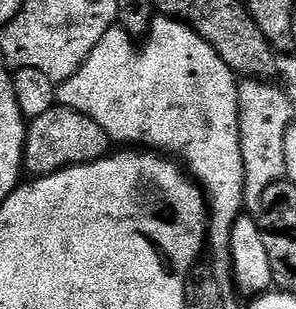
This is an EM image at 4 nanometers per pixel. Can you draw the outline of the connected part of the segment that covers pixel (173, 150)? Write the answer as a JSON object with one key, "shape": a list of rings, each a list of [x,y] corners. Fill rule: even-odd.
{"shape":[[[157,16],[153,20],[152,26],[149,27],[146,36],[143,38],[142,44],[144,46],[139,49],[136,46],[139,44],[137,44],[133,37],[119,27],[113,27],[110,31],[106,31],[106,35],[102,35],[102,39],[98,39],[98,47],[94,47],[94,51],[90,51],[86,63],[82,67],[78,67],[75,75],[70,79],[59,82],[56,90],[57,102],[65,105],[67,109],[73,109],[90,119],[94,119],[94,123],[98,123],[98,127],[102,127],[102,131],[106,131],[106,135],[113,142],[125,141],[128,144],[125,146],[128,147],[143,147],[145,150],[159,151],[164,155],[175,155],[183,162],[187,172],[195,178],[200,188],[206,194],[210,214],[206,243],[210,248],[210,253],[212,249],[211,272],[222,284],[231,286],[234,281],[232,271],[232,232],[234,231],[234,223],[238,223],[238,219],[245,212],[244,192],[246,191],[246,167],[243,166],[242,143],[240,142],[239,91],[241,82],[238,80],[237,74],[232,72],[232,68],[218,55],[215,47],[201,33],[197,33],[186,21],[177,21],[175,17]]]}

